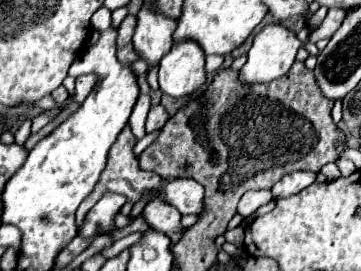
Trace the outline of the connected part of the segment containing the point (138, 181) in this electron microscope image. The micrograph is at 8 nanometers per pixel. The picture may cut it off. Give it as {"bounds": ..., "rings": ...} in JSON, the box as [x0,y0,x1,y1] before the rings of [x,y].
{"bounds":[76,125,164,227],"rings":[[[126,125],[124,131],[118,135],[116,143],[112,145],[112,151],[108,153],[108,163],[106,163],[106,169],[104,169],[100,181],[96,183],[96,189],[92,191],[92,195],[88,195],[88,199],[86,199],[86,201],[78,207],[78,211],[76,211],[78,227],[80,227],[82,219],[84,219],[84,215],[94,207],[94,203],[96,203],[98,199],[102,199],[102,195],[104,195],[106,191],[110,191],[110,193],[122,193],[124,197],[128,197],[128,201],[136,203],[136,201],[140,199],[140,193],[142,193],[144,189],[154,189],[154,191],[156,191],[154,199],[164,199],[164,191],[162,191],[160,177],[158,177],[156,173],[152,173],[152,171],[142,171],[142,169],[140,169],[138,157],[134,155],[134,145],[136,145],[136,137],[134,137],[130,125]]]}

